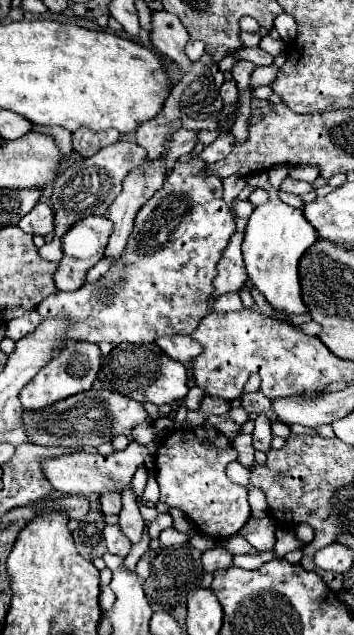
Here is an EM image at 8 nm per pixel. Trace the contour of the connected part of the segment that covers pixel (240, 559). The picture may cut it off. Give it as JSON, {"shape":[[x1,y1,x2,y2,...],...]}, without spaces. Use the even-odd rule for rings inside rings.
{"shape":[[265,551,265,553,259,553,259,555,235,555,233,557,233,563,241,569,259,569,261,565,265,565,269,559,273,559,275,553,273,551]]}

